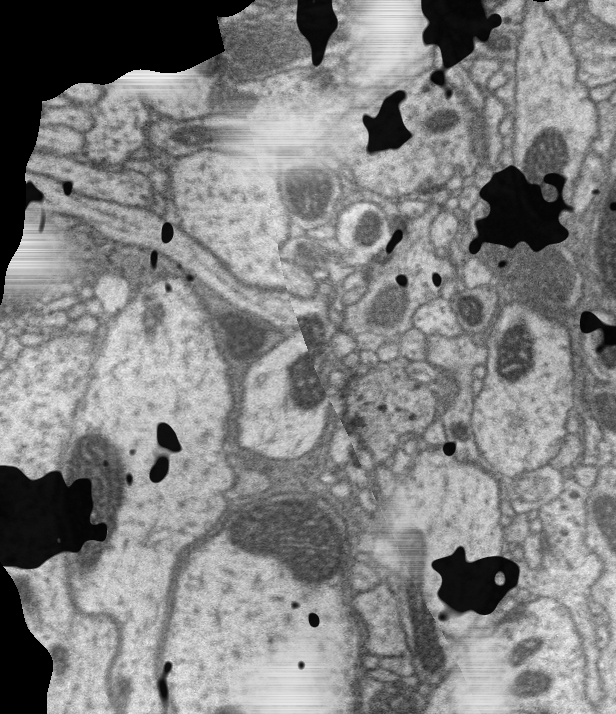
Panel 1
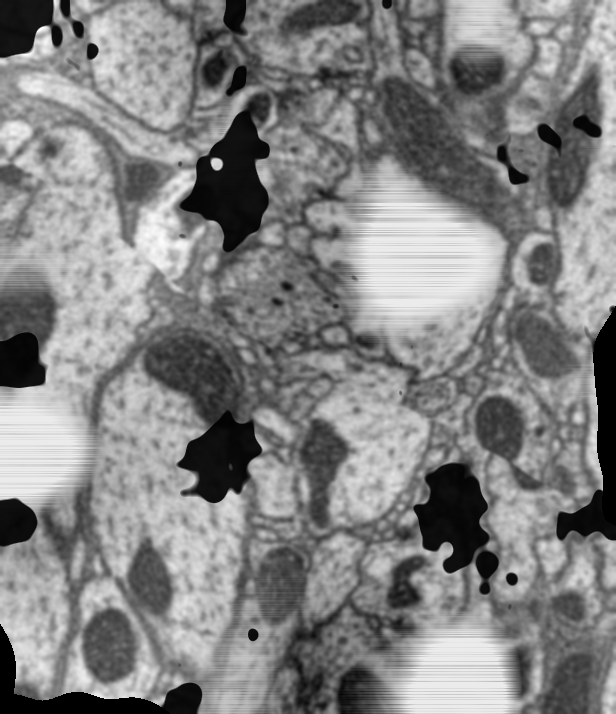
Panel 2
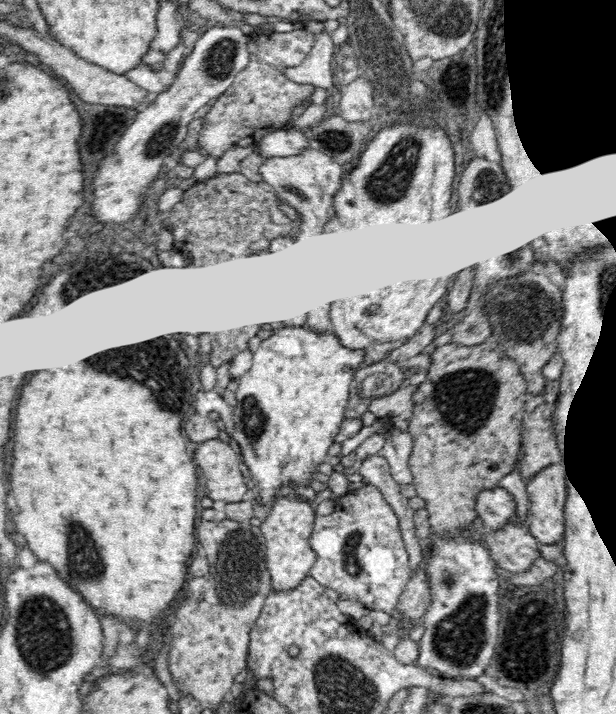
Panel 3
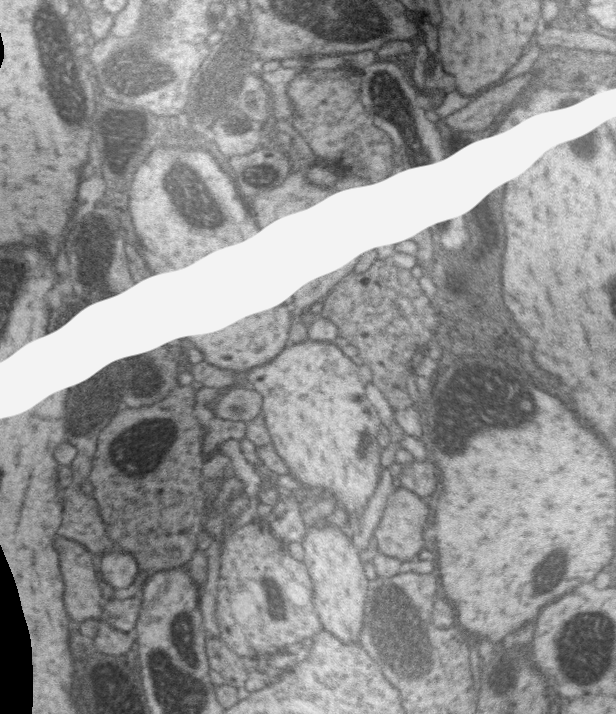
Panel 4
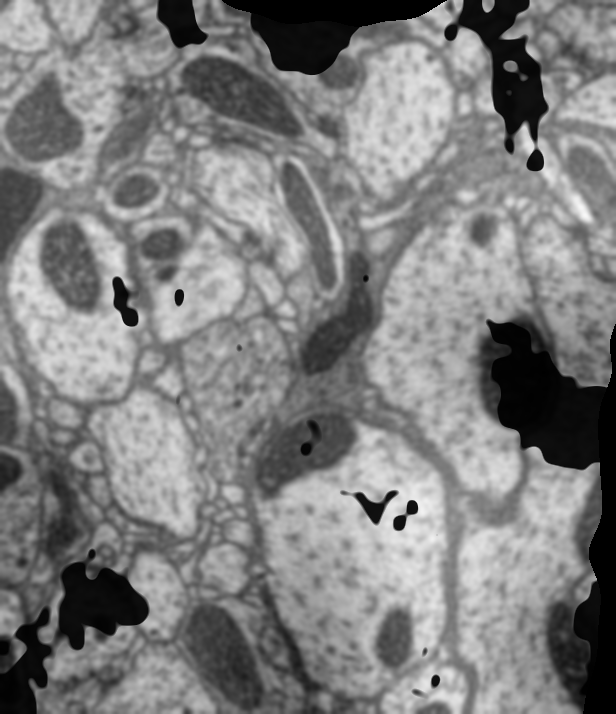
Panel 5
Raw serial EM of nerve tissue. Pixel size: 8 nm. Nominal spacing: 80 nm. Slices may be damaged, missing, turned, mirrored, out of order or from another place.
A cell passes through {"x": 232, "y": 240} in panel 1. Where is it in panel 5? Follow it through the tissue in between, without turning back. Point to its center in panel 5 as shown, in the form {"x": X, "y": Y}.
{"x": 404, "y": 108}

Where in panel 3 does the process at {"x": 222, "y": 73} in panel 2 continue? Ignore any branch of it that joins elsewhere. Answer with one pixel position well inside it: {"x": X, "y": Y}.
{"x": 171, "y": 23}

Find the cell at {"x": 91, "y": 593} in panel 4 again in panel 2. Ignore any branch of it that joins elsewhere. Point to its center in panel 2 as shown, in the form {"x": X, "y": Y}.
{"x": 615, "y": 545}

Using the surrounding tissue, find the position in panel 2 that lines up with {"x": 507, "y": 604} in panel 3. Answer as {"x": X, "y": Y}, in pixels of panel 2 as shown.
{"x": 560, "y": 654}

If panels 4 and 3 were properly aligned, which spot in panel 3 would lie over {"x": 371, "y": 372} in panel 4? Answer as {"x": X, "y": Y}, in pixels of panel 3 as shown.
{"x": 244, "y": 344}

